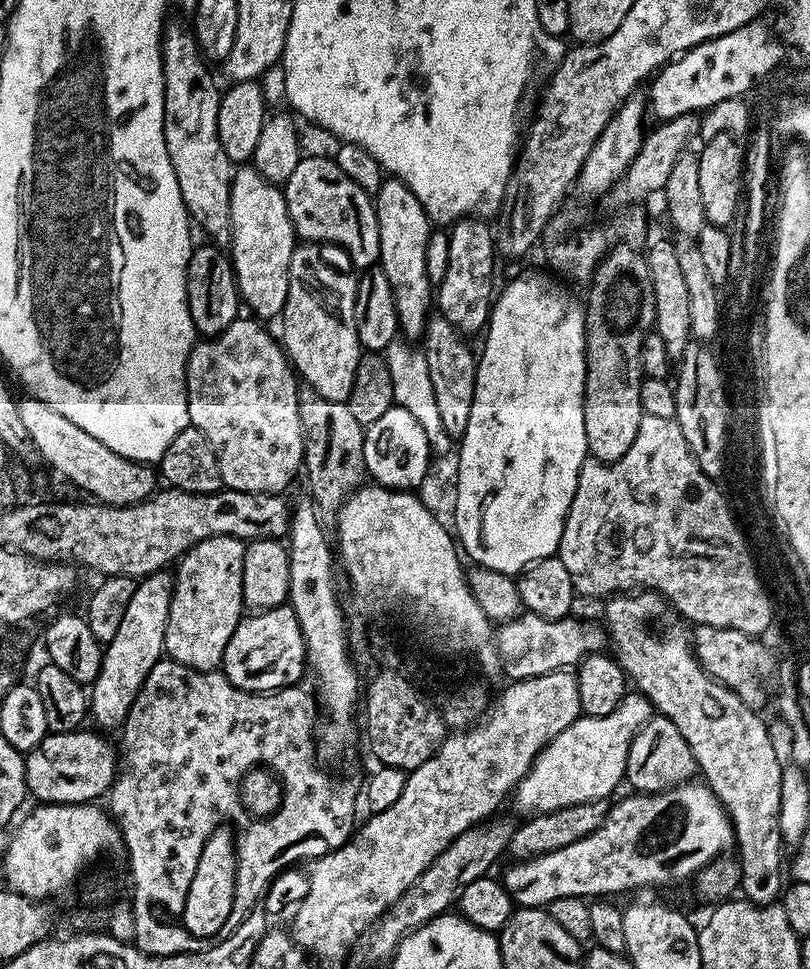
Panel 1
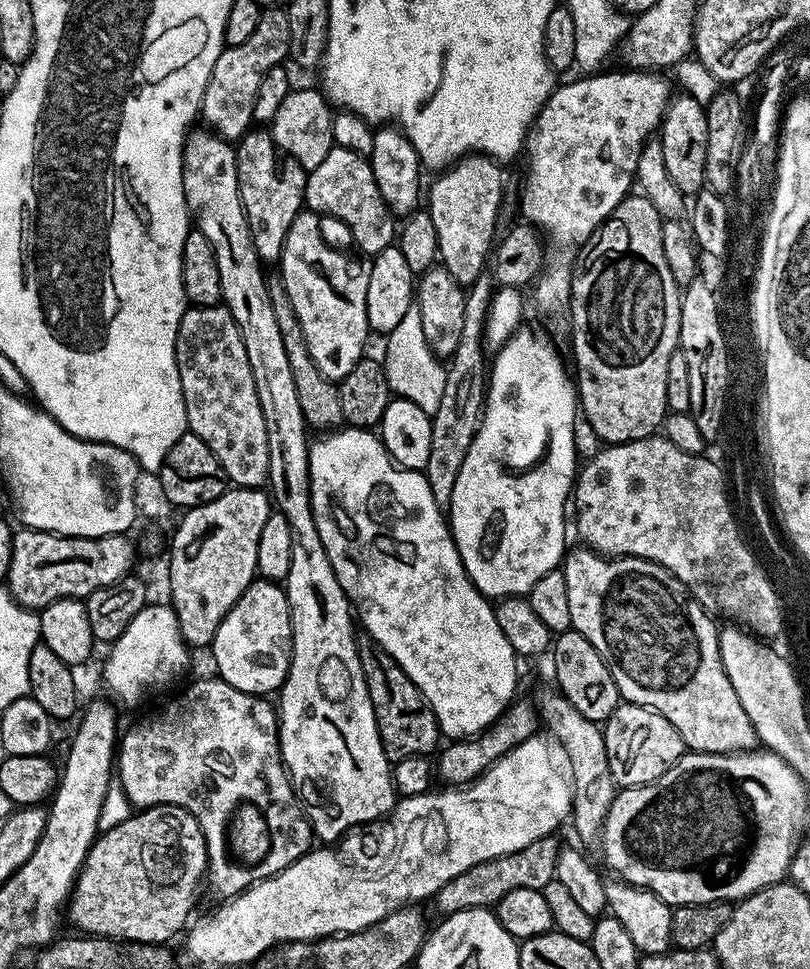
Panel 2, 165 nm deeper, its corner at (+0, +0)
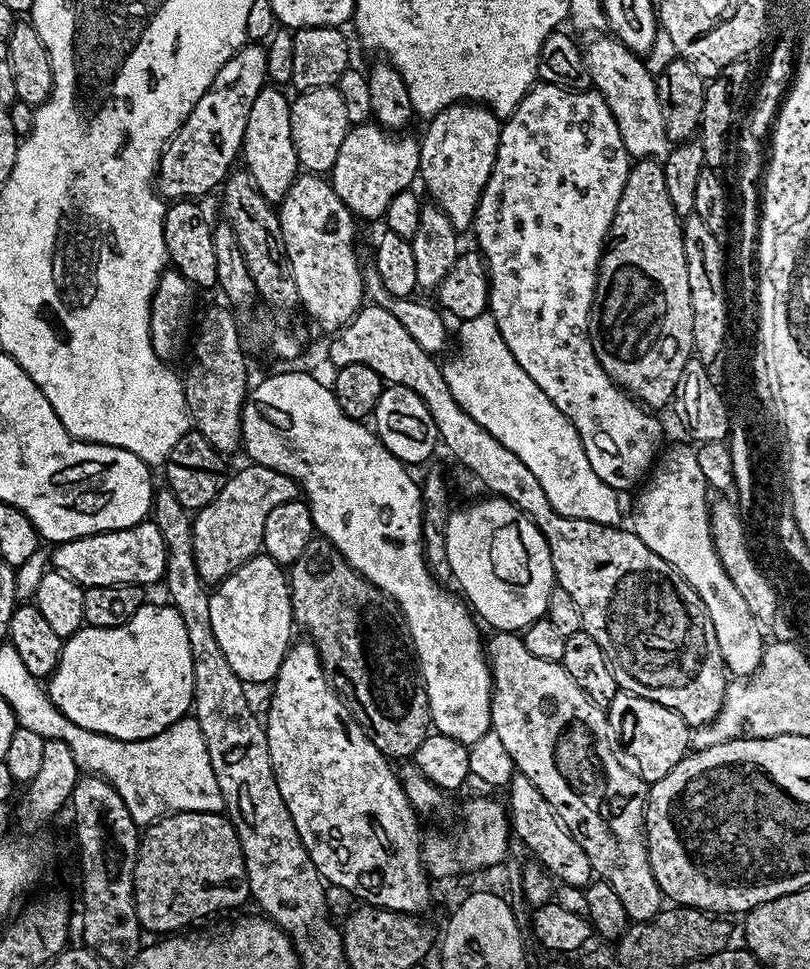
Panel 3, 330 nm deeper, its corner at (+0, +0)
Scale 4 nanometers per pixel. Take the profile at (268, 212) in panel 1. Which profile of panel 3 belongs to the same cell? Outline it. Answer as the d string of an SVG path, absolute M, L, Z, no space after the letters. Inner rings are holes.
M265 86L258 90L254 106L250 106L250 118L246 118L246 134L242 149L242 168L254 182L254 186L273 206L286 198L290 186L301 171L300 159L294 150L294 138L290 130L289 97L284 97L279 87Z

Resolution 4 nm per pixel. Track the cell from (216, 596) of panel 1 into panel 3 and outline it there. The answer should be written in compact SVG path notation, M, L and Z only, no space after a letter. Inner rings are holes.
M245 463L245 468L233 471L217 496L195 513L192 521L192 550L196 569L205 585L215 586L225 580L238 566L261 551L264 543L266 514L282 502L301 495L300 485L286 474L270 470L261 464Z

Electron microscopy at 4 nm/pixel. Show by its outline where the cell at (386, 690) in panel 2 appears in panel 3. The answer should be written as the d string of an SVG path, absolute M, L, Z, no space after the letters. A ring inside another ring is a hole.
M313 539L290 566L292 619L297 629L308 631L307 639L316 648L324 673L362 730L389 761L415 757L418 746L430 734L432 715L426 690L418 675L400 607L378 586L371 584L346 563L340 553L323 539Z

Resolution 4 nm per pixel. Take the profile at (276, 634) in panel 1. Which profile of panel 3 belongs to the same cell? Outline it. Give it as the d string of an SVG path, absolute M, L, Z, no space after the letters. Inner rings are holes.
M263 554L252 556L211 589L208 602L210 626L214 626L214 638L218 638L230 670L248 686L275 681L294 640L292 591L281 564Z

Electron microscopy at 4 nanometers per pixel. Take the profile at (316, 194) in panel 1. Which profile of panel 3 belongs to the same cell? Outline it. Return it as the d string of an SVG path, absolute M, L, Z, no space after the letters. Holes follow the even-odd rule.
M375 122L353 124L349 127L346 138L342 138L342 146L338 150L338 158L334 158L334 166L330 173L330 183L334 194L352 212L353 217L364 220L379 221L386 214L386 206L394 199L394 194L409 191L418 180L420 171L420 141L414 135L389 134Z

